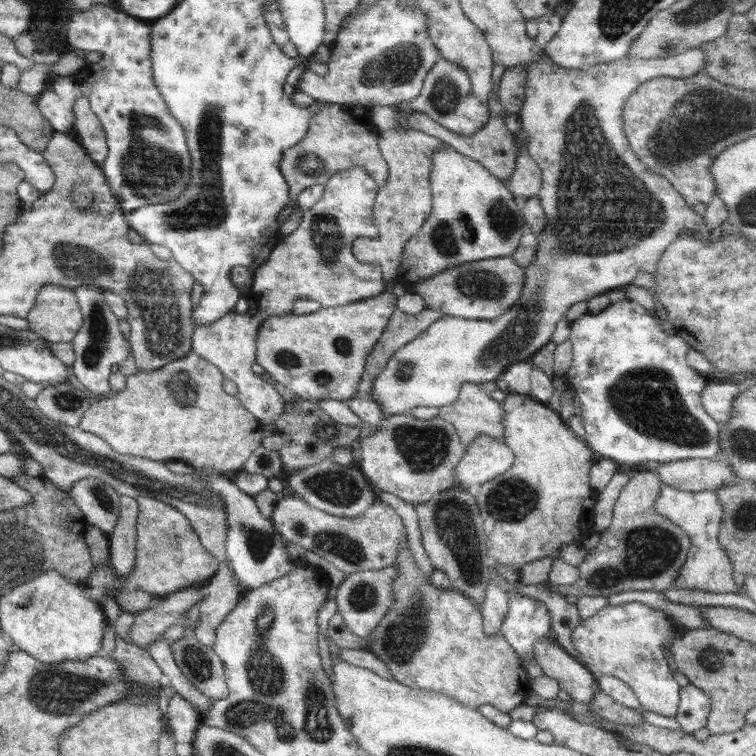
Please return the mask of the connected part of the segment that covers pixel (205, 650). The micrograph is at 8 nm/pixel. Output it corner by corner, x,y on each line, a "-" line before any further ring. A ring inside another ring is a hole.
184,636
172,643
172,656
178,668
192,684
210,699
223,699
228,696
229,688
226,684
223,662
215,653
213,647
204,645
195,636

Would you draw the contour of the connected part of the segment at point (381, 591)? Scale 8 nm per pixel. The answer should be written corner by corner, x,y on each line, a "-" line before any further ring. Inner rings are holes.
392,564
380,570
361,570
347,574
338,586
335,601
337,612
343,617
346,627
360,637
370,637
376,626
385,618
394,602
392,582
398,576
398,565

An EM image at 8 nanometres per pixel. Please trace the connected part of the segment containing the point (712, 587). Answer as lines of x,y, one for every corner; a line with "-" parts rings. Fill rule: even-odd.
661,483
654,509
661,518
674,524
682,532
686,532
686,536
688,536
691,543
685,562
678,569
673,588
702,590
702,592
712,592
712,594
745,592
743,586
738,584
738,580
733,574
732,564
730,564
725,551
718,543
723,511
715,491
687,492
667,486
666,483

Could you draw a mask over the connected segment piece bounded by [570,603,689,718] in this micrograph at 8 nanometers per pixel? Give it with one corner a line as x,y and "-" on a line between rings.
626,603
605,606
597,614
580,620
570,640
578,652
577,660
596,680
600,676
614,676
626,682
637,696
641,711
656,712
670,718
678,712
680,693
678,682
668,669
664,648
688,631
663,610
640,603

